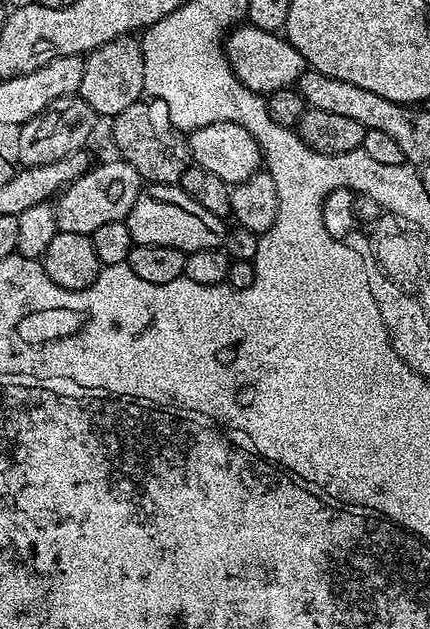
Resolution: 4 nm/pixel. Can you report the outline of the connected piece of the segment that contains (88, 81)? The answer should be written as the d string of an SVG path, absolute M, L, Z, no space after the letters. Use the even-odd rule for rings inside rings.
M131 36L116 37L84 57L82 83L78 94L101 118L111 119L126 111L130 103L145 96L142 75L142 51L139 40ZM133 40L133 41L132 41Z

